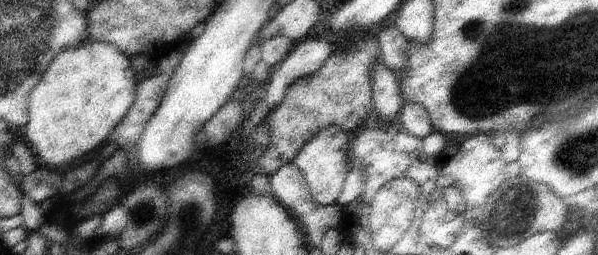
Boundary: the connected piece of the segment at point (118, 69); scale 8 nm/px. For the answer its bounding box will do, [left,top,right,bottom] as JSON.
[22,40,136,168]

